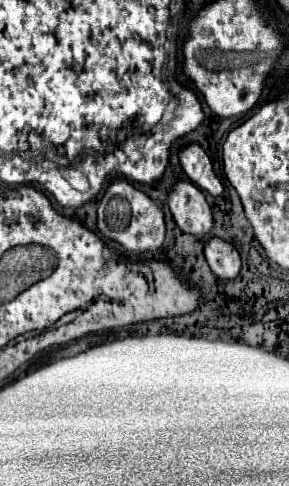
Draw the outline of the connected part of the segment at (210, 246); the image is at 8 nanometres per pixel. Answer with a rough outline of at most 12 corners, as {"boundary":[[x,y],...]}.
{"boundary":[[210,238],[204,254],[220,280],[240,276],[242,260],[230,242]]}

